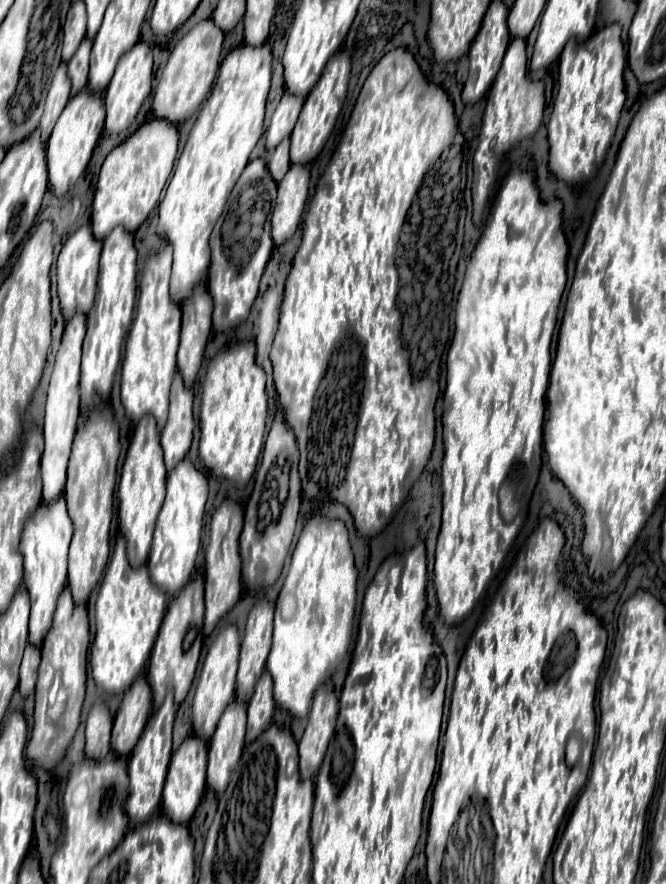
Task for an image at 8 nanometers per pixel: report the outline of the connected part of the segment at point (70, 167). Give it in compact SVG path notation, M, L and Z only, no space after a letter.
M84 88L68 100L64 112L54 124L52 136L46 142L46 156L48 156L48 178L56 196L62 196L64 192L68 192L68 188L74 186L76 180L86 170L86 164L104 128L104 102L102 100L104 98L98 92Z

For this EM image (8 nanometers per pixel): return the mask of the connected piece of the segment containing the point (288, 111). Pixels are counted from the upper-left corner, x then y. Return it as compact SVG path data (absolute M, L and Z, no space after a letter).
M288 90L284 92L276 112L272 114L272 120L270 120L270 126L266 130L266 148L272 152L276 148L276 144L284 138L284 136L290 136L294 124L296 124L296 118L300 114L300 108L304 104L304 98L300 96L292 96Z

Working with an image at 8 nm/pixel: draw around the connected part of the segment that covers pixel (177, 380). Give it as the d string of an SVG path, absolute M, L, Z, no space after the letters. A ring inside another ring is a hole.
M176 372L170 388L170 414L160 436L166 470L172 470L188 454L192 444L192 432L192 390L186 388L180 372Z

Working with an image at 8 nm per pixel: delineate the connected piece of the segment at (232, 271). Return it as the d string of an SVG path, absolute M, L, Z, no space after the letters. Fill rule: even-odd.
M252 160L236 182L224 214L216 222L210 236L210 272L208 290L214 300L214 330L224 332L246 320L250 306L258 294L258 284L264 266L272 254L274 242L270 236L270 212L276 202L276 180L272 180L262 160Z

